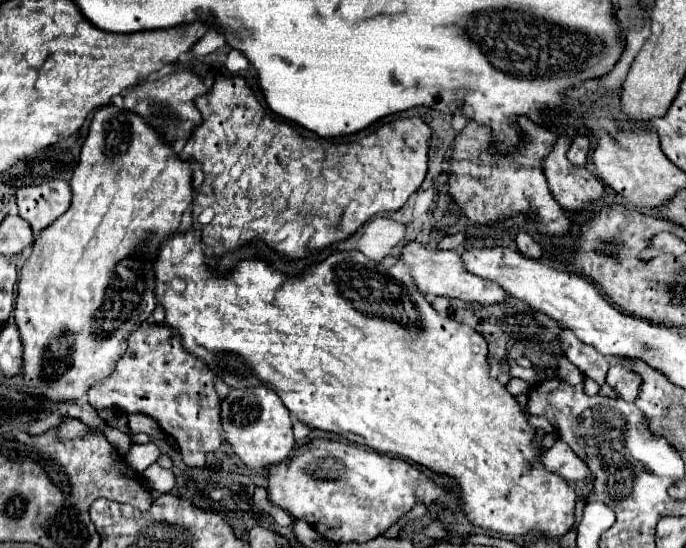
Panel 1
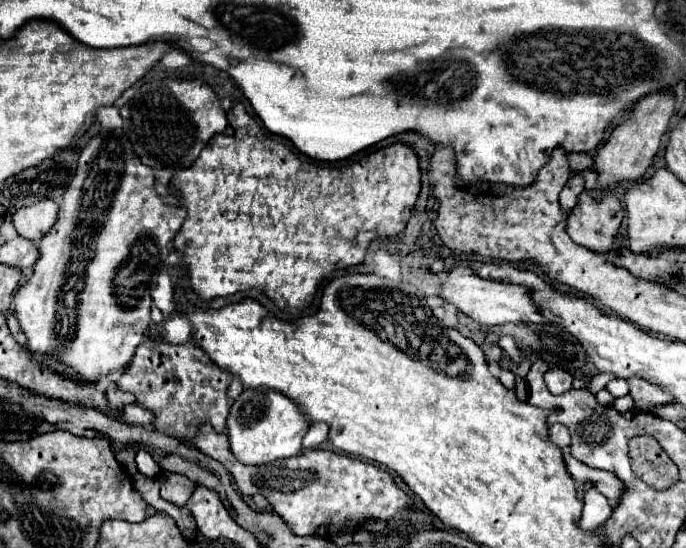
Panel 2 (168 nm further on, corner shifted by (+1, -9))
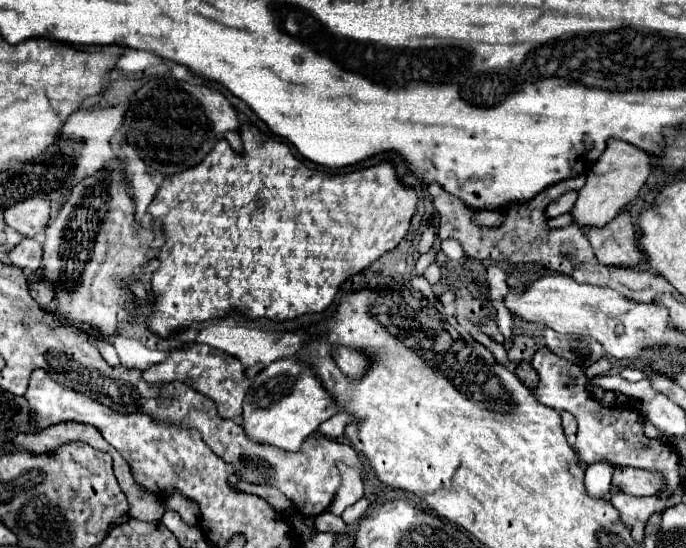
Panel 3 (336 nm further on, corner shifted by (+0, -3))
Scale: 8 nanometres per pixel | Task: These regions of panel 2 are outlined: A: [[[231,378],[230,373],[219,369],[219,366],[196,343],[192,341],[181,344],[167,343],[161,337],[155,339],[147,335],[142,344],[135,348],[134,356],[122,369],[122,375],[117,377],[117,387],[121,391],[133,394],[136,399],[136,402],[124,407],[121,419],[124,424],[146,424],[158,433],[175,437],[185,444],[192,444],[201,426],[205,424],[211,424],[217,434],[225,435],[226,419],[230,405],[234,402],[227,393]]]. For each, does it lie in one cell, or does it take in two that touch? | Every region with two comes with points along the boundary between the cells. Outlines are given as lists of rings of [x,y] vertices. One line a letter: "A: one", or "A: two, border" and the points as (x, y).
A: two, border (136, 401), (153, 415), (153, 420), (147, 425)

